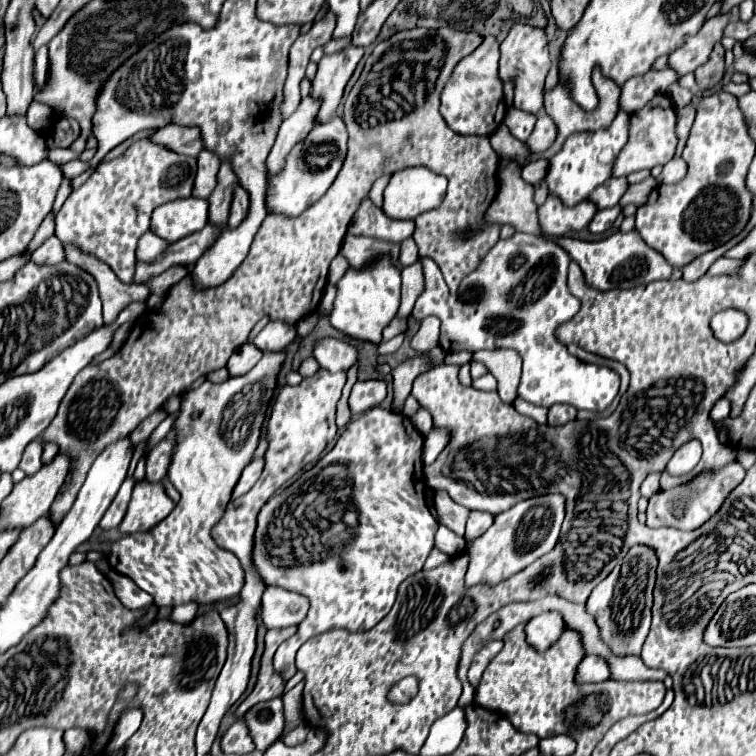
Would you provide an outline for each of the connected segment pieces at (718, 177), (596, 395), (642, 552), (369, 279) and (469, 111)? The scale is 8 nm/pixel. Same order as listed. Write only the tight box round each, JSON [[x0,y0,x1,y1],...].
[[635,95,755,269],[413,233,619,411],[587,545,657,655],[329,257,401,343],[441,37,505,137]]

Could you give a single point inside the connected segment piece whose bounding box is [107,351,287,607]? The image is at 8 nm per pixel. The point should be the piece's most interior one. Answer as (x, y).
(177, 562)

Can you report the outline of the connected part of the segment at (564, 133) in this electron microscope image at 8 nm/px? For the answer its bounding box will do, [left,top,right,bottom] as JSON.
[520,67,621,169]

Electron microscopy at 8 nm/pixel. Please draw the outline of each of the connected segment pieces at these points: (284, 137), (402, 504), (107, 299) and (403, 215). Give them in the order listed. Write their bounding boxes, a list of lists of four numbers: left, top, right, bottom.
[[267,95,321,175],[253,407,439,681],[65,243,151,321],[383,167,447,219]]

